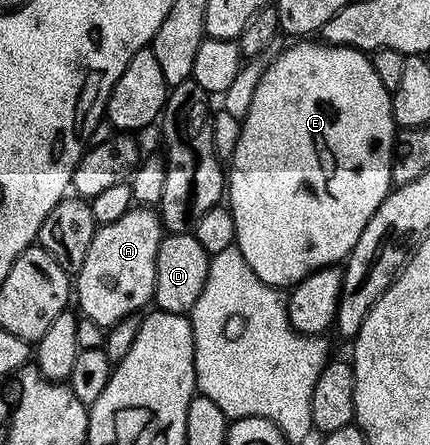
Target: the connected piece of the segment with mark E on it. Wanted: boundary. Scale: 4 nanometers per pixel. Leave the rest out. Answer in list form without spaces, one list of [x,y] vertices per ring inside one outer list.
[[[302,39],[297,43],[291,44],[283,53],[277,54],[274,61],[266,68],[264,75],[260,79],[260,83],[256,87],[256,95],[252,95],[252,107],[248,107],[246,116],[241,118],[240,125],[242,130],[238,133],[238,142],[234,145],[234,158],[228,161],[228,208],[234,214],[234,239],[236,247],[240,251],[240,255],[244,255],[244,259],[248,263],[248,267],[252,267],[252,271],[265,285],[272,285],[275,287],[293,287],[299,281],[303,281],[308,275],[312,275],[312,271],[323,269],[329,265],[338,265],[345,262],[346,258],[350,256],[352,247],[356,247],[356,243],[360,239],[360,231],[364,231],[364,227],[368,227],[368,219],[372,219],[374,212],[380,207],[380,203],[388,196],[392,188],[390,180],[390,168],[392,167],[392,159],[394,158],[394,139],[396,136],[396,126],[394,124],[394,116],[392,115],[392,103],[390,98],[392,96],[391,90],[384,87],[384,83],[380,83],[380,79],[376,75],[376,71],[372,71],[372,63],[369,56],[363,50],[353,49],[347,45],[327,45],[319,43],[314,39]]]

